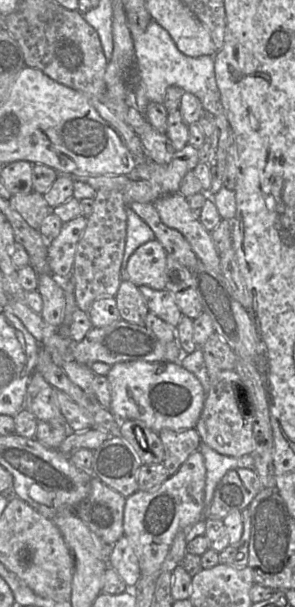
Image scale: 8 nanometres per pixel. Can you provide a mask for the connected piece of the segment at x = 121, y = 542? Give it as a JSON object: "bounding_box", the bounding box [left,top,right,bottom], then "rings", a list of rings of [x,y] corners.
{"bounding_box":[108,535,141,588],"rings":[[[125,535],[116,542],[108,564],[120,575],[128,588],[135,587],[141,578],[137,556],[130,540]]]}

